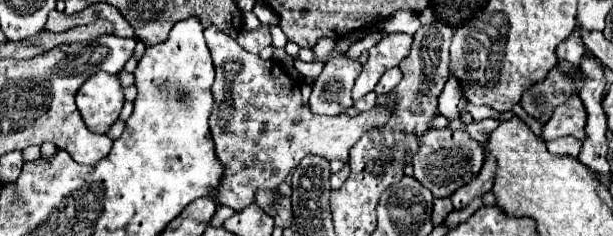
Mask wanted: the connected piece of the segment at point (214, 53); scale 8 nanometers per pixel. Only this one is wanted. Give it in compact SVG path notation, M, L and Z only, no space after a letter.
M217 27L205 29L205 41L217 71L209 129L215 141L215 155L223 165L221 183L211 191L219 205L227 205L235 211L249 207L257 187L279 187L305 155L321 155L347 163L349 149L357 139L373 125L381 125L389 119L389 109L377 107L355 117L317 117L303 105L299 83L275 61L263 61L259 55L245 51L235 39L217 31Z

